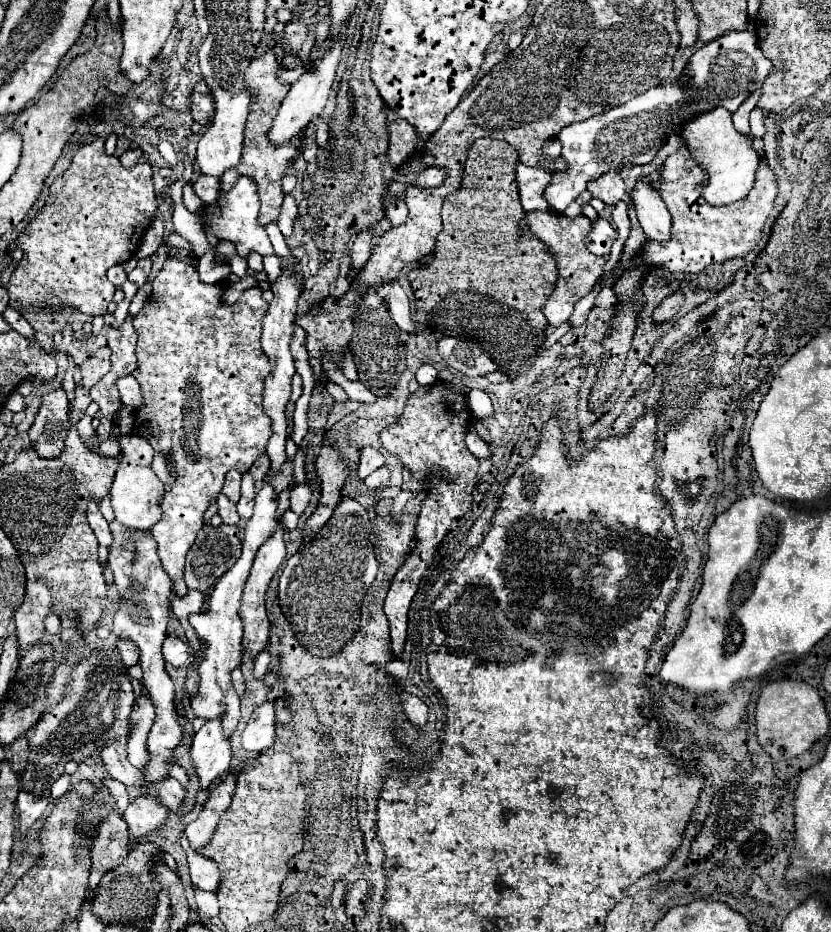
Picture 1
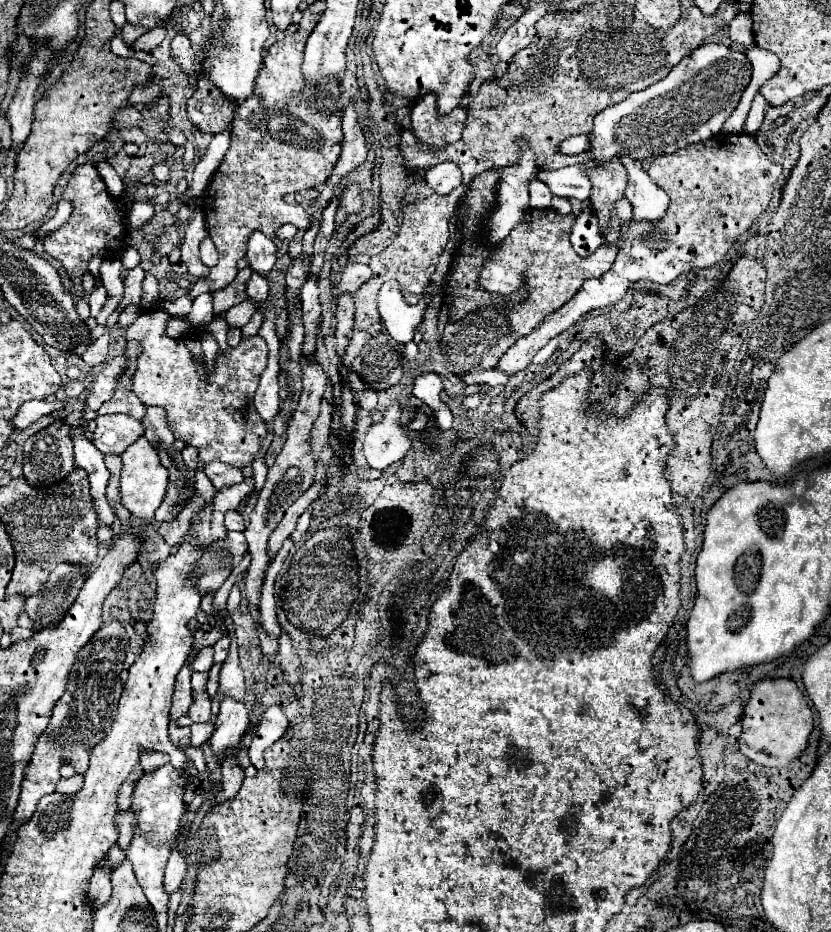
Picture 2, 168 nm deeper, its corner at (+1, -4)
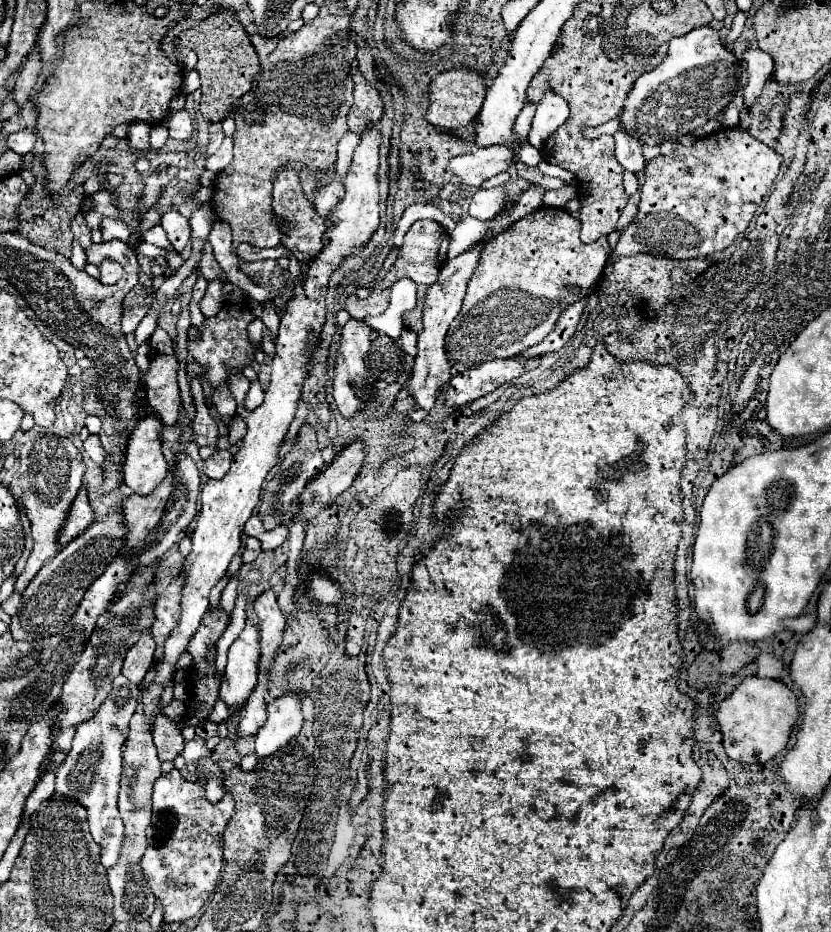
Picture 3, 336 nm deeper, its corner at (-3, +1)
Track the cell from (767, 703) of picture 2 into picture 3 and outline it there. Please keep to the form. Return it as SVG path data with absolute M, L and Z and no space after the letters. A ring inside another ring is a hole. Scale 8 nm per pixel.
M758 675L746 677L734 693L720 703L716 719L722 731L722 743L728 757L742 763L764 763L780 755L792 727L798 721L798 697L778 679L764 679Z

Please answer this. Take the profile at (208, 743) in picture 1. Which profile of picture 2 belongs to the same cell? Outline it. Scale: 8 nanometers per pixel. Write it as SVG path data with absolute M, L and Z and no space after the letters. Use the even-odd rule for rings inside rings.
M224 696L220 702L220 714L218 714L216 724L214 724L216 730L210 738L216 760L222 762L226 748L240 742L248 724L250 724L250 712L246 708L246 702Z

